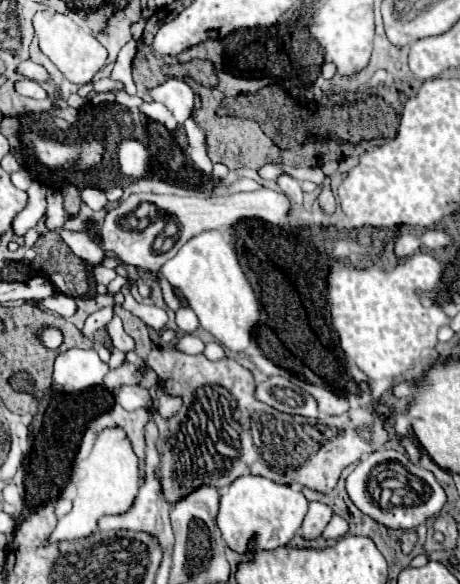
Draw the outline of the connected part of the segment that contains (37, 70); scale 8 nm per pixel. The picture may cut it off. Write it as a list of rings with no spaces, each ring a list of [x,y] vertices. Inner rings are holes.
[[[26,60],[18,66],[18,74],[30,78],[30,80],[36,80],[36,82],[50,82],[50,74],[44,66],[32,62],[32,60]]]

